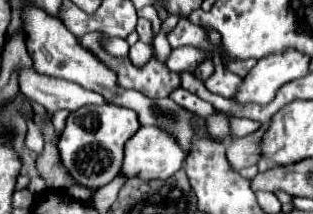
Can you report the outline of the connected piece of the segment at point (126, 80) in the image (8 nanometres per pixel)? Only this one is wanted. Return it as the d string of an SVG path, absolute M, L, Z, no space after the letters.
M91 32L91 34L85 34L79 42L87 50L93 50L93 54L97 54L101 60L105 60L117 72L119 84L123 88L139 90L149 98L167 98L173 90L177 90L181 86L179 74L171 72L165 64L161 64L155 58L143 70L137 70L129 58L113 58L113 56L105 54L99 46L99 36L101 36L99 32Z

